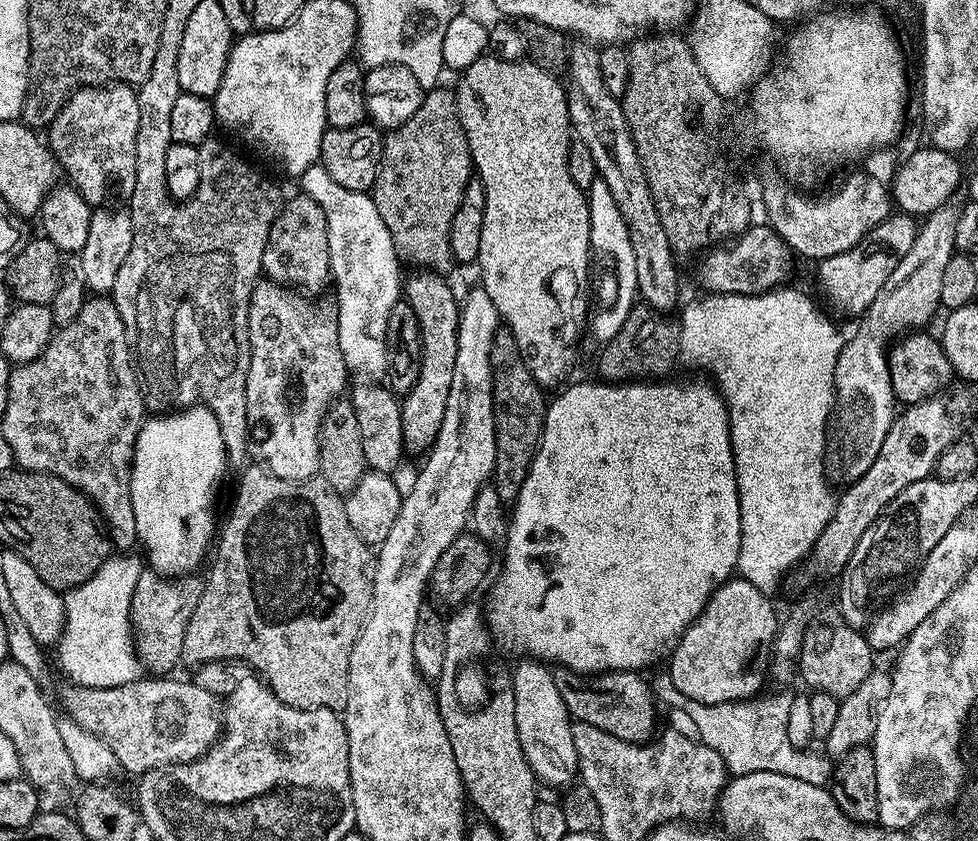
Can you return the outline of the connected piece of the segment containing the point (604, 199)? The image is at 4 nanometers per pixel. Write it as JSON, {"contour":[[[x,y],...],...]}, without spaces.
{"contour":[[[598,174],[587,189],[588,209],[590,210],[590,240],[592,252],[597,255],[611,258],[616,272],[616,292],[614,302],[606,310],[596,311],[591,315],[588,323],[589,333],[599,341],[600,344],[608,343],[610,338],[618,334],[622,324],[626,322],[630,310],[635,307],[638,298],[637,286],[637,263],[634,260],[633,244],[629,240],[629,230],[618,210],[614,196],[610,192],[603,176]]]}

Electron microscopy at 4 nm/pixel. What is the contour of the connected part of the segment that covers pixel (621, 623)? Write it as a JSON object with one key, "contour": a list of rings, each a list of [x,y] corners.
{"contour":[[[595,382],[596,384],[572,384],[569,383],[561,396],[551,397],[550,403],[544,410],[544,429],[540,435],[540,445],[532,459],[530,474],[526,474],[526,482],[522,482],[522,490],[518,498],[510,508],[510,523],[508,534],[503,547],[504,569],[488,596],[488,608],[486,604],[486,619],[488,631],[492,633],[497,641],[500,640],[508,648],[516,652],[524,652],[529,657],[541,662],[547,662],[552,666],[569,668],[572,672],[581,674],[595,674],[598,672],[634,672],[645,670],[651,664],[656,664],[660,659],[667,657],[680,636],[692,625],[702,614],[708,599],[714,594],[714,590],[737,571],[736,563],[740,553],[740,540],[742,538],[742,526],[740,525],[740,503],[738,502],[738,482],[736,481],[736,467],[734,466],[734,454],[730,442],[730,430],[728,429],[728,407],[724,405],[724,397],[711,383],[708,384],[664,384],[668,382]]]}

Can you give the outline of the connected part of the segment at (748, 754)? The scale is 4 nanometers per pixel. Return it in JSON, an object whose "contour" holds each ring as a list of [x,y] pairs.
{"contour":[[[666,670],[654,678],[651,677],[650,687],[661,705],[689,712],[689,717],[698,727],[700,742],[718,750],[733,775],[760,771],[778,772],[820,786],[831,779],[834,764],[827,755],[796,748],[789,742],[787,705],[793,698],[791,691],[766,698],[704,704],[682,694],[674,685],[671,673]]]}

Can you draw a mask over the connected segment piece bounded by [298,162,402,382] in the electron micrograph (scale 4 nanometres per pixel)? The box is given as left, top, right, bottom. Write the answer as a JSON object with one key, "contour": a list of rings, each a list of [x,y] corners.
{"contour":[[[317,162],[299,177],[303,195],[314,198],[326,214],[328,249],[330,250],[330,280],[336,284],[336,324],[338,342],[349,373],[380,382],[388,375],[388,343],[386,326],[390,322],[390,310],[402,298],[401,257],[396,251],[390,230],[378,214],[368,192],[346,190],[338,186],[334,178]]]}

